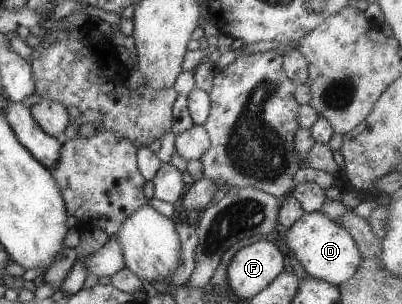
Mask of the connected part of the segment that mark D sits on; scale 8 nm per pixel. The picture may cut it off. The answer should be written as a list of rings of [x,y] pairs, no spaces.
[[[322,212],[305,213],[288,232],[286,232],[286,247],[294,253],[296,260],[313,278],[340,286],[350,280],[364,260],[354,238],[346,228],[334,222]]]

